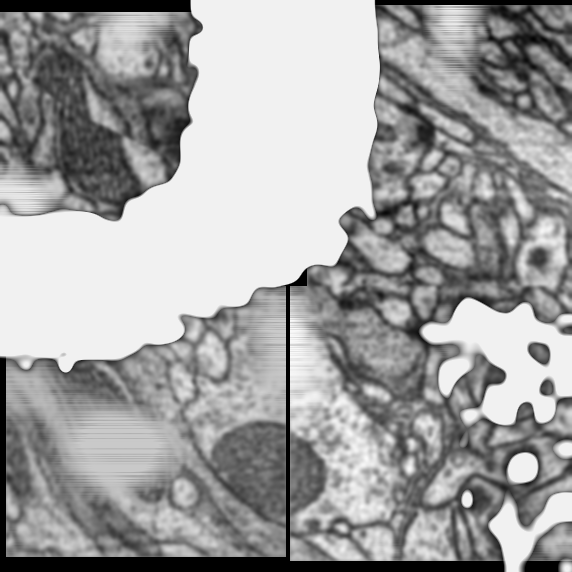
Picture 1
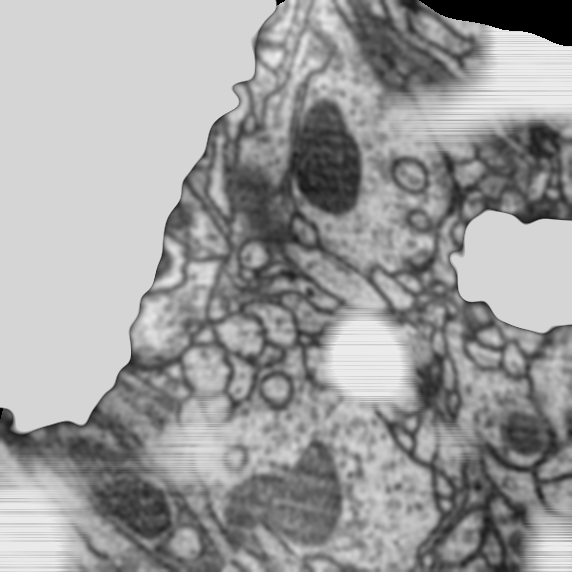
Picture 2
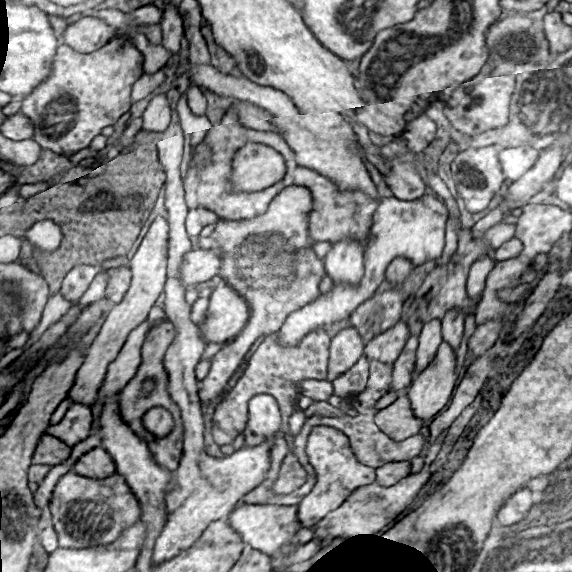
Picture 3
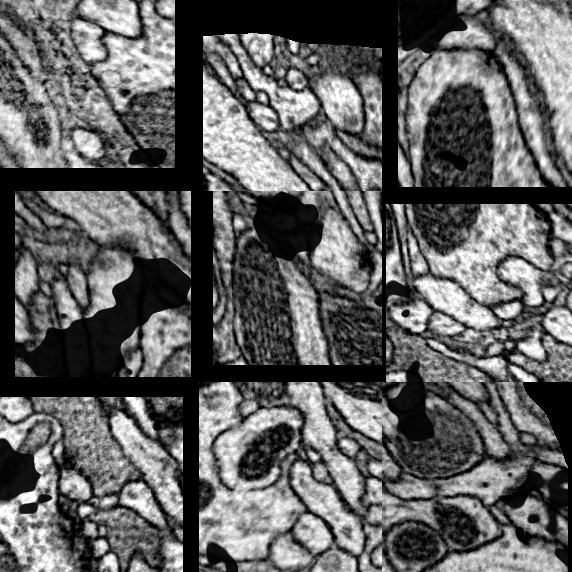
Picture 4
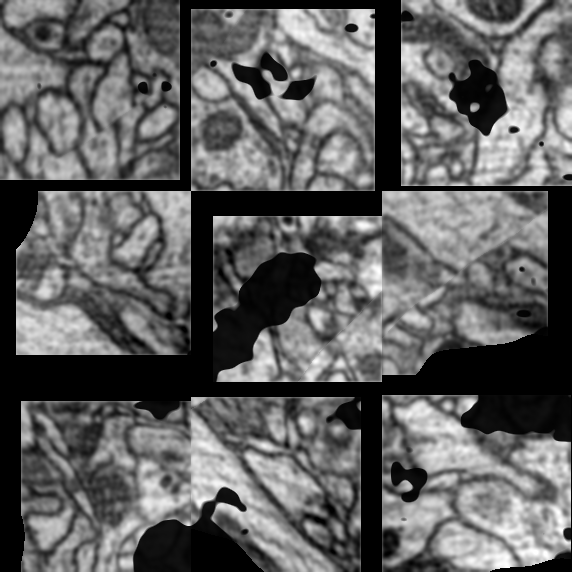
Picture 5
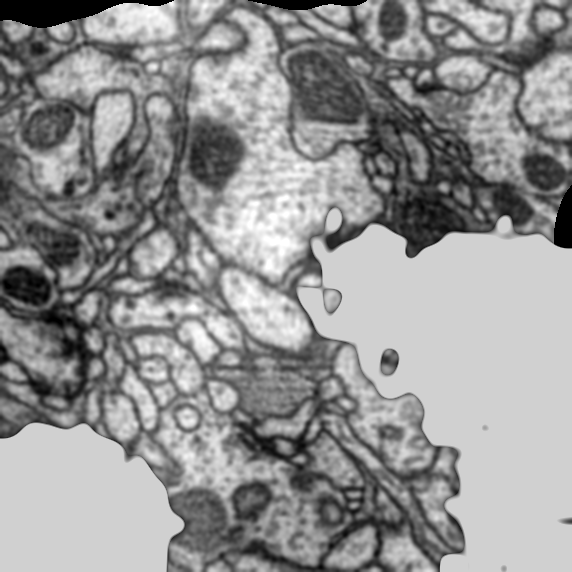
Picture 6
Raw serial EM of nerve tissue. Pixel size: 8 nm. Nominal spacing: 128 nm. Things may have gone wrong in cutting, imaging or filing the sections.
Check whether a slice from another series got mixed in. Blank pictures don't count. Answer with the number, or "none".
none

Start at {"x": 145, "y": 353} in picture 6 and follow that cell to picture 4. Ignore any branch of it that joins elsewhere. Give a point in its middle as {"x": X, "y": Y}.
{"x": 379, "y": 493}

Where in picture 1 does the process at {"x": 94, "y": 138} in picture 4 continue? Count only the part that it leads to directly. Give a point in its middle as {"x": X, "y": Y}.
{"x": 182, "y": 491}

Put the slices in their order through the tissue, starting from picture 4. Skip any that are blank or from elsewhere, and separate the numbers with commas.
4, 1, 2, 6, 3, 5

